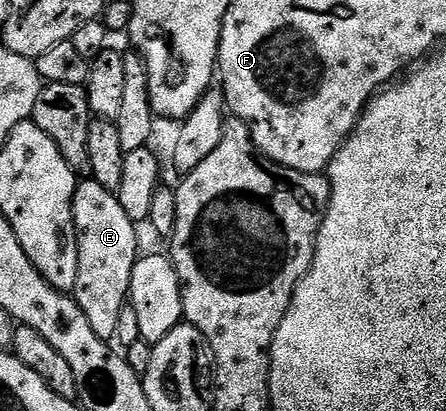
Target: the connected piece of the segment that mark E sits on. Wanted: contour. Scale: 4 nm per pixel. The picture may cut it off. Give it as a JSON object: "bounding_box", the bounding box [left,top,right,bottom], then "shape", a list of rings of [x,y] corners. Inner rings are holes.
{"bounding_box":[73,178,138,341],"shape":[[[93,178],[84,179],[76,186],[73,197],[75,234],[79,236],[79,276],[73,297],[81,305],[81,313],[85,313],[93,333],[111,341],[117,333],[117,321],[121,321],[121,309],[129,303],[138,233],[129,213],[121,209],[118,194],[105,189],[105,185],[97,185]]]}

